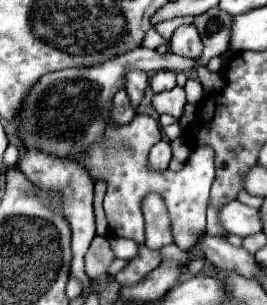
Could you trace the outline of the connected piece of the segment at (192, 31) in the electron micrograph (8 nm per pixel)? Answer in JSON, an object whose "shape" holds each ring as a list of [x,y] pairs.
{"shape":[[[183,25],[183,27],[175,29],[169,45],[171,45],[171,51],[175,55],[191,57],[191,59],[197,59],[201,55],[201,49],[203,49],[203,43],[199,39],[195,25]]]}

